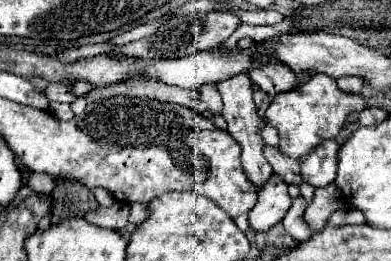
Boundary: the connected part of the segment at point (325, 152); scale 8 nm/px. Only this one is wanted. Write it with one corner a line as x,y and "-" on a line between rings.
324,141
320,149
312,149
312,153
302,161
302,177
312,187
326,187
334,183
338,171
338,149
336,141

